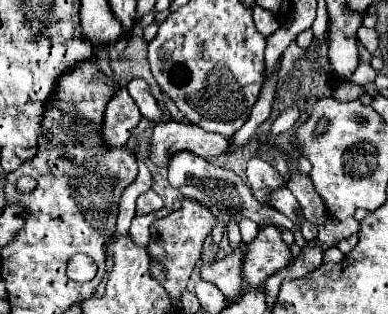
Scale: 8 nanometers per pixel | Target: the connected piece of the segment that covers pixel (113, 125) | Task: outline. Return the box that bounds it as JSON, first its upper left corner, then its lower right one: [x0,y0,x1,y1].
[102,87,140,147]

